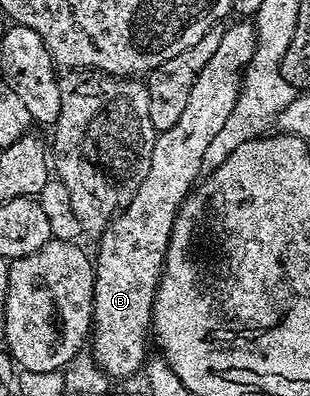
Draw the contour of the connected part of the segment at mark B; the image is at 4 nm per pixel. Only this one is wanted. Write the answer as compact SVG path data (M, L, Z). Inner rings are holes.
M238 22L223 31L216 54L198 72L184 106L184 114L172 130L157 133L152 162L140 190L113 222L97 237L98 256L94 260L94 318L92 355L98 367L111 378L134 376L143 371L148 359L146 339L152 336L154 295L178 210L203 175L202 159L208 142L228 122L232 106L242 89L242 74L258 45L258 35L250 22Z

